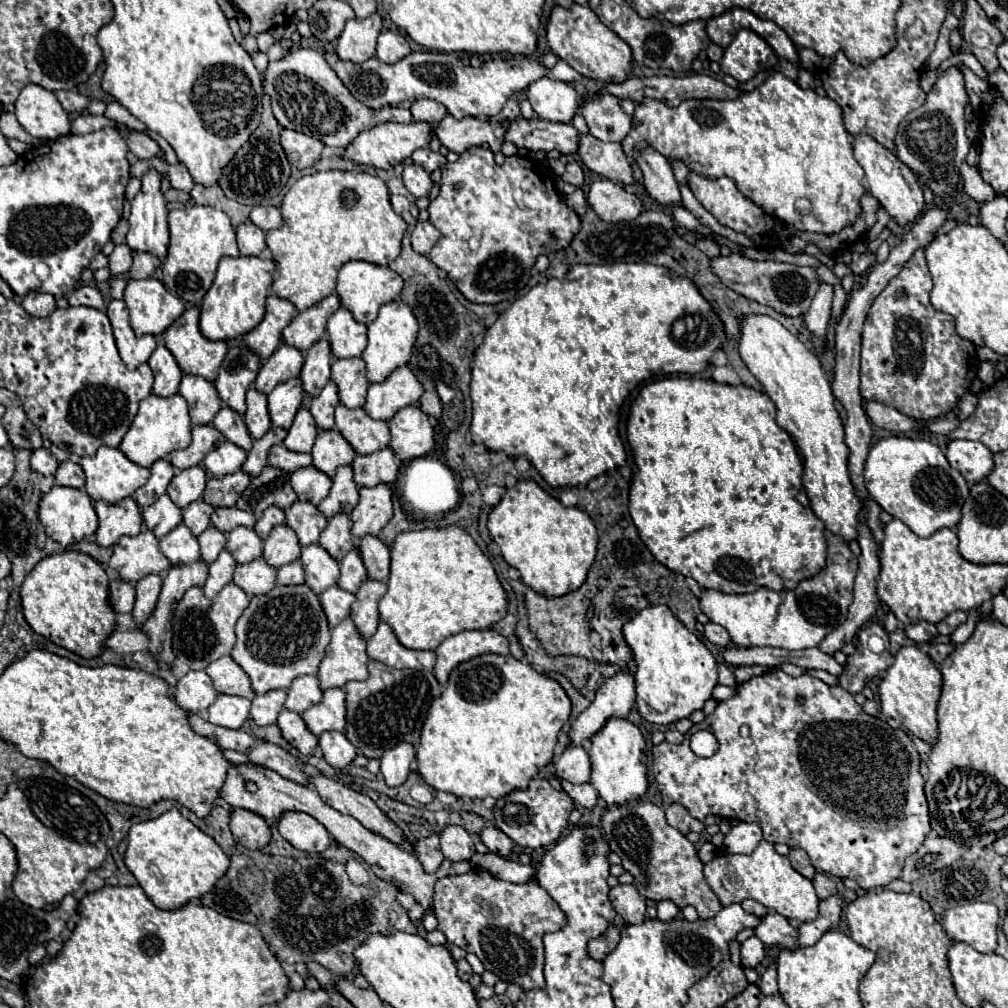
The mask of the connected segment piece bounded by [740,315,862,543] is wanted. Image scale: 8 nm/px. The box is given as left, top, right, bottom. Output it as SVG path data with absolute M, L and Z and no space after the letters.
M748 315L742 323L740 357L754 377L764 385L768 397L776 403L776 423L794 439L802 463L802 485L810 499L814 515L824 527L846 543L858 539L862 501L848 473L850 449L844 443L844 425L834 405L834 395L818 357L806 349L788 329L764 315Z

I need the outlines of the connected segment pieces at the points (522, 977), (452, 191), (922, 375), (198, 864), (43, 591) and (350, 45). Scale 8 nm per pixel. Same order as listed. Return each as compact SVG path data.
M474 867L464 875L448 875L438 879L434 887L434 915L438 919L438 929L446 935L450 945L458 945L464 951L474 953L488 971L498 975L506 983L516 983L524 991L544 987L544 943L542 937L548 931L560 931L568 921L566 913L554 903L544 887L536 879L528 883L508 883L492 875L482 867Z
M472 147L456 163L442 167L440 195L430 203L428 213L430 223L442 233L428 257L448 273L460 293L472 303L500 303L518 295L530 279L536 257L568 249L582 227L580 217L562 201L546 167L520 155L506 157L504 165L496 165L494 153L488 147Z
M920 247L874 299L862 331L862 397L888 403L916 421L932 421L950 413L960 395L970 389L980 365L974 343L956 333L952 315L932 307L930 293L932 277L924 247Z
M178 809L132 825L124 863L158 909L180 909L190 899L210 893L230 865L218 843L190 823Z
M64 551L44 557L26 575L20 595L28 625L38 635L84 659L102 655L106 639L116 631L116 611L110 607L108 577L102 565L86 553Z
M372 13L370 17L358 21L346 21L342 35L338 37L336 53L342 59L350 59L354 63L362 63L376 55L376 39L382 31L382 17L380 13Z

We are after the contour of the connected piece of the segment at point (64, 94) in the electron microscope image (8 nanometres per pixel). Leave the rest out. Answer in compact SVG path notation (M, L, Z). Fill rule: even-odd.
M54 91L54 95L58 97L58 101L62 103L62 107L68 113L80 113L86 109L88 105L88 97L80 95L80 93L72 93L72 91Z

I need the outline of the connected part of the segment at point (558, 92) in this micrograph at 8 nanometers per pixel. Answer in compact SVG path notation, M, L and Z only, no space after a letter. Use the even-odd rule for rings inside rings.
M542 77L526 87L526 97L540 119L570 123L578 109L578 93L570 83Z

